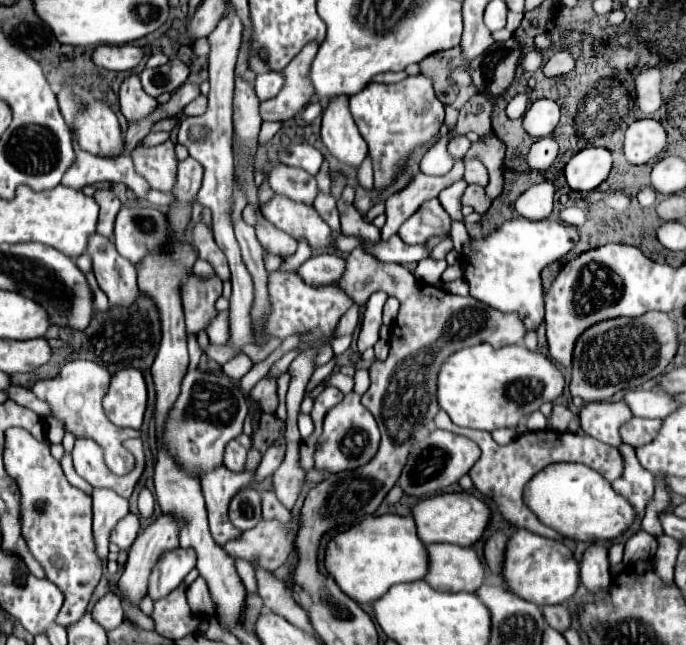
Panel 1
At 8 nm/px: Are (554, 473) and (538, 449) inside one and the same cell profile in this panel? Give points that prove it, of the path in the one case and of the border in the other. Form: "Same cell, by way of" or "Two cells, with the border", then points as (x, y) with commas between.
Two cells, with the border (552, 528), (545, 526), (524, 503), (523, 490), (527, 482), (530, 482), (537, 472), (549, 466), (550, 463), (576, 462), (597, 470), (608, 481)

